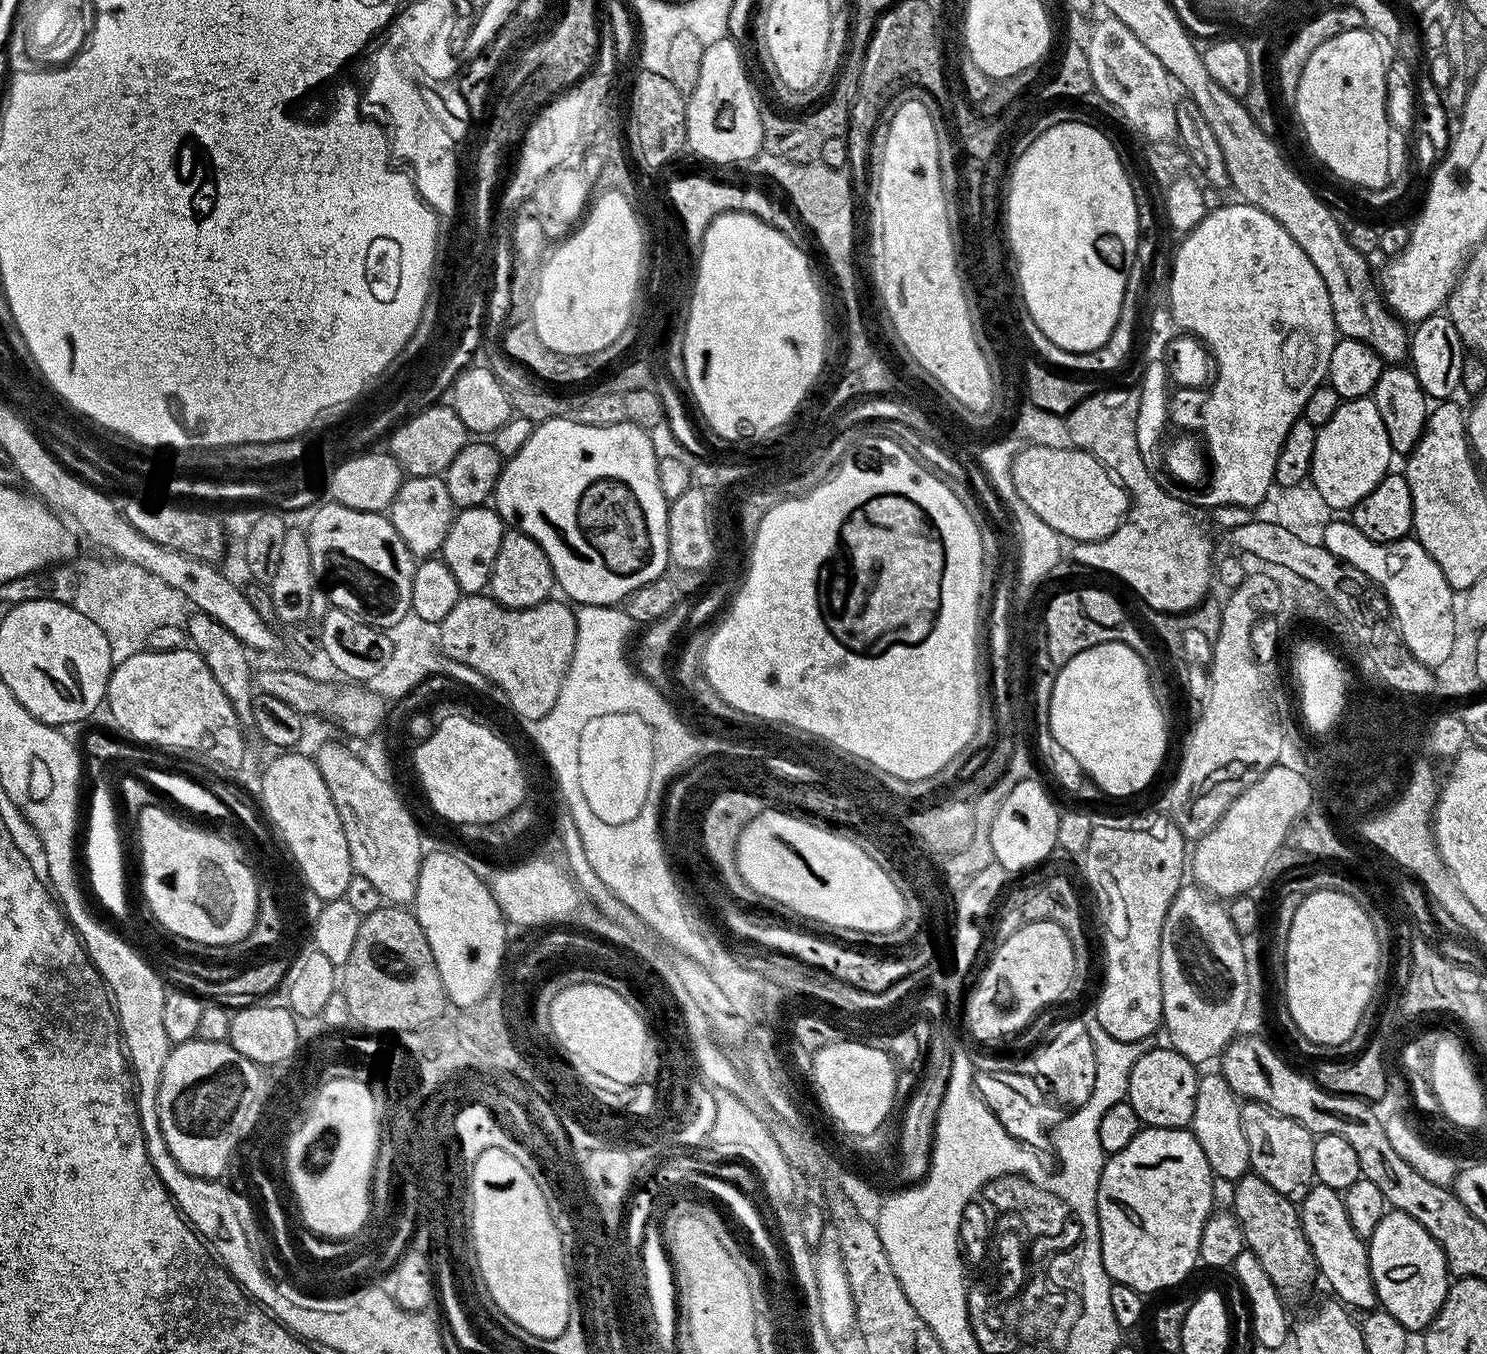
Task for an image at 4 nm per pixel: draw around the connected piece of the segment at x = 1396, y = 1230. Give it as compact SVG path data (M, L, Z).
M1389 1210L1384 1213L1382 1222L1378 1222L1378 1230L1374 1230L1367 1246L1379 1307L1389 1312L1409 1333L1416 1334L1427 1328L1438 1314L1450 1283L1448 1259L1438 1241L1414 1222L1414 1218L1404 1212Z

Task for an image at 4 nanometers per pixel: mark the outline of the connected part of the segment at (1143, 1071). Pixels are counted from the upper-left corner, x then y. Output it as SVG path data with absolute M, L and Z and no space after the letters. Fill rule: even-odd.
M1154 1046L1130 1070L1130 1086L1126 1103L1134 1106L1141 1125L1150 1128L1188 1128L1194 1118L1194 1102L1197 1097L1200 1076L1197 1065L1175 1052L1171 1046Z

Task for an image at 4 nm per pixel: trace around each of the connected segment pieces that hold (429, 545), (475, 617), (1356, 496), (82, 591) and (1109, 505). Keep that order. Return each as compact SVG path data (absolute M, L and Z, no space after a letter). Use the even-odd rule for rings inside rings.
M443 475L408 476L401 479L398 494L394 494L386 515L391 520L394 530L398 530L398 538L406 542L413 556L432 558L446 542L446 534L450 534L452 519L457 511L456 503L450 498L450 490L446 490Z
M464 594L461 595L459 602L454 606L454 610L450 610L450 614L446 614L446 618L440 621L440 649L439 651L445 656L449 656L454 662L464 663L466 666L473 667L479 674L492 684L500 687L505 692L505 698L509 705L524 720L535 722L540 720L546 714L550 714L550 710L554 706L554 702L558 702L558 694L562 690L562 682L568 673L568 667L572 661L574 654L574 646L576 645L576 613L571 603L565 602L563 599L549 598L543 600L538 606L533 608L504 608L499 602L493 600L488 594Z
M1371 398L1362 400L1345 400L1334 410L1334 418L1326 422L1321 428L1316 430L1316 441L1314 442L1314 458L1312 459L1312 470L1310 473L1310 483L1313 484L1322 494L1332 510L1344 508L1350 510L1378 482L1383 476L1389 475L1394 453L1390 446L1390 438L1386 434L1386 426L1382 426L1382 414L1378 414L1378 406Z
M106 559L108 560L79 561L78 590L75 591L71 605L78 610L78 614L86 614L86 618L90 618L90 622L94 622L94 626L98 626L102 634L106 634L106 642L110 642L110 658L113 665L117 665L126 662L126 658L145 651L148 637L154 634L154 630L158 630L158 626L183 625L186 620L186 611L184 612L186 601L178 589L167 585L150 570L134 565L130 561Z
M1029 443L1021 447L1013 459L1012 478L1018 497L1026 502L1026 506L1034 511L1047 526L1069 542L1106 539L1118 526L1123 524L1124 516L1129 510L1129 493L1115 475L1104 467L1089 452L1081 451L1075 446L1055 448Z

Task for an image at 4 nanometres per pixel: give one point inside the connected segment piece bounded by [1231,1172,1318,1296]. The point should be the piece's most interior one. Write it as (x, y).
(1271, 1224)

